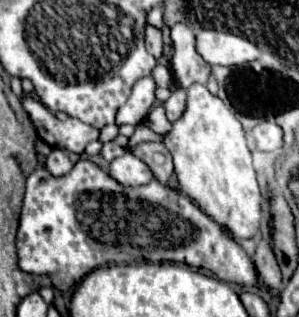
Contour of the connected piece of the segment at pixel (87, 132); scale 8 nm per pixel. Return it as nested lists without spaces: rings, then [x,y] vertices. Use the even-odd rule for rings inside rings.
[[[26,95],[22,100],[22,106],[36,128],[38,138],[52,148],[82,154],[86,144],[98,140],[100,136],[98,128],[84,124],[78,118],[59,120],[56,114],[33,96]]]

